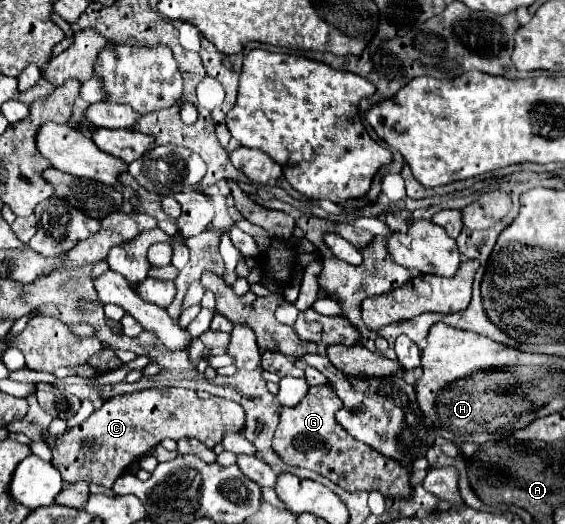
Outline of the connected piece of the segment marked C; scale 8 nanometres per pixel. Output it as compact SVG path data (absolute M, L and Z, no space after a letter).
M152 387L128 395L116 395L104 401L104 405L84 423L66 431L58 441L48 439L48 433L44 433L44 441L52 449L52 463L66 483L88 481L112 487L118 475L122 475L140 455L146 455L166 437L174 441L194 437L208 449L214 449L222 443L226 433L238 433L244 425L246 415L236 401L222 397L200 399L194 389L184 387Z

